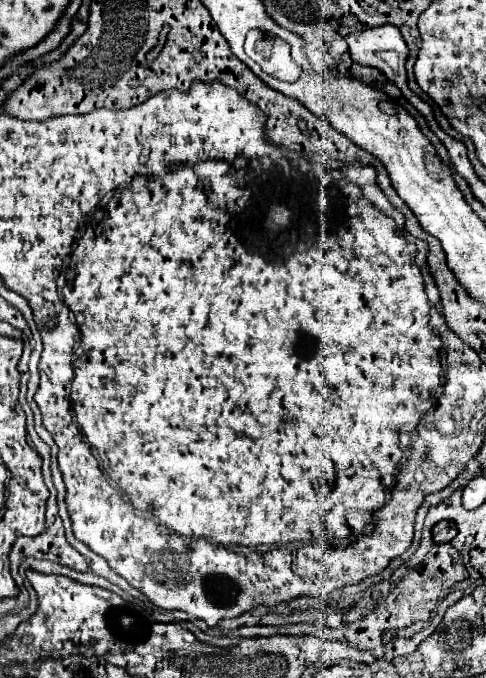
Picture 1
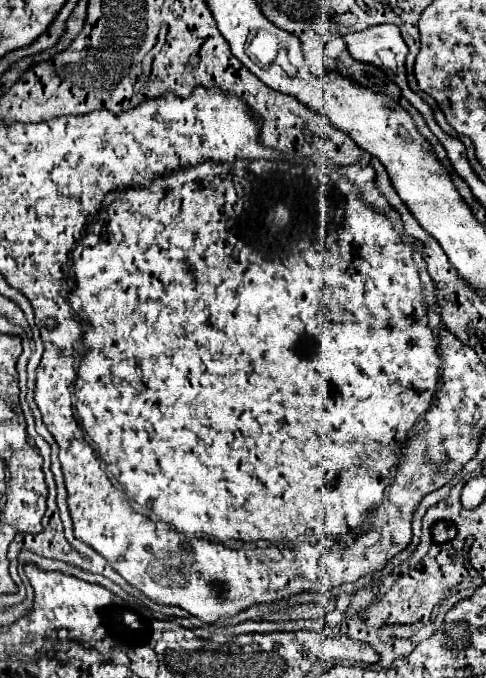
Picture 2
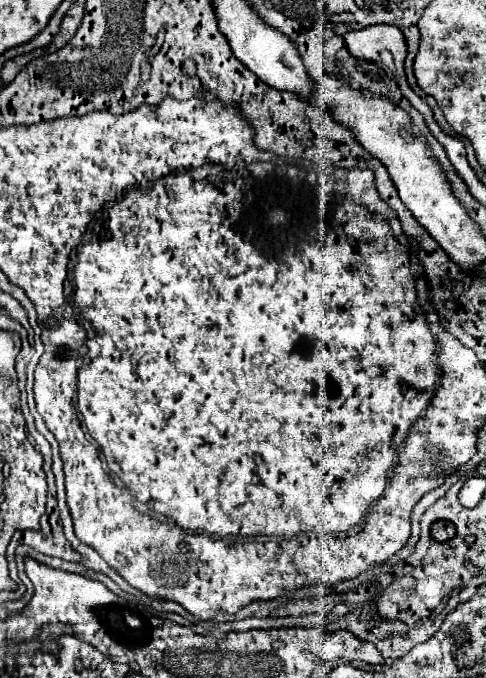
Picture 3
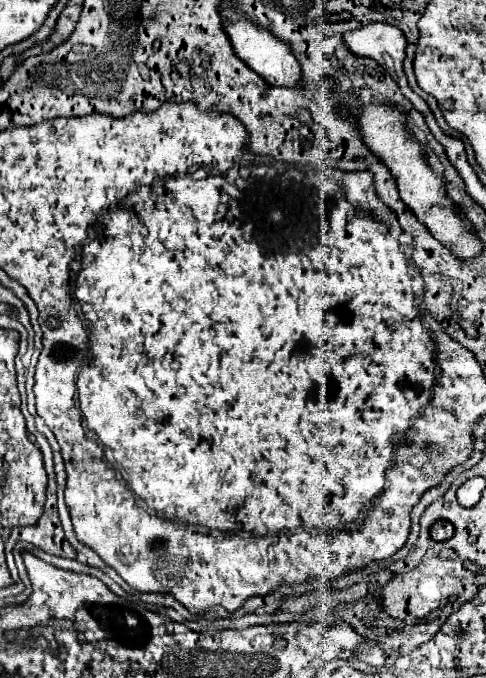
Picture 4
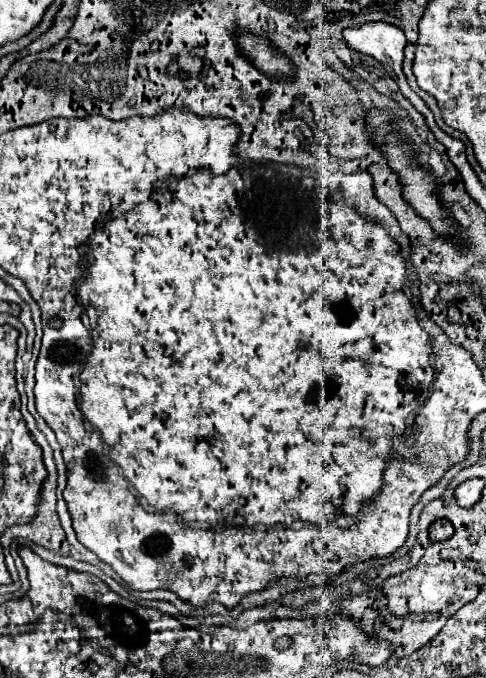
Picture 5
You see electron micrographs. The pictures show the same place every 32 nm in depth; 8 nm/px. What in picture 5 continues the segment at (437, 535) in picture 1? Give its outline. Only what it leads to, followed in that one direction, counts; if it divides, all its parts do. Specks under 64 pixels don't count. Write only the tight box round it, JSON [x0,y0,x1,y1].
[430,520,454,542]

